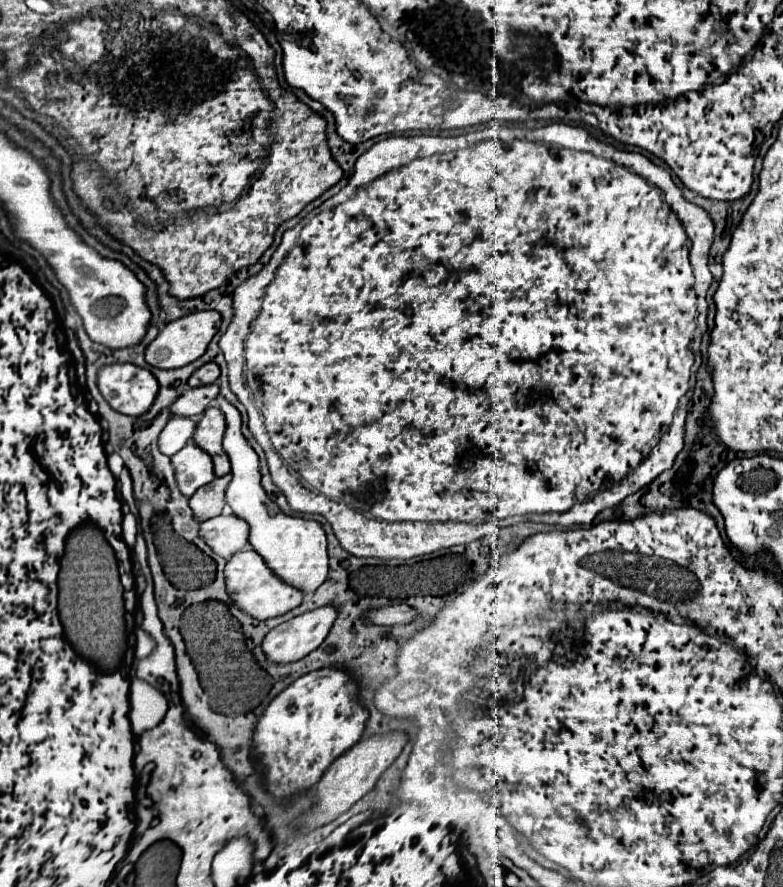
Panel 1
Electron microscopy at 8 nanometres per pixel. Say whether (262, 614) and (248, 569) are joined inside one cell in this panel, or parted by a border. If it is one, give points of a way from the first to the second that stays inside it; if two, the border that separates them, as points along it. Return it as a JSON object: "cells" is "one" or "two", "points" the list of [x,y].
{"cells":"one","points":[[259,592]]}

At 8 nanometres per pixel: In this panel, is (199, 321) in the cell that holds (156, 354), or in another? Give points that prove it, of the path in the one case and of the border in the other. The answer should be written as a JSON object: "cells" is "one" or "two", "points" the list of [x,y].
{"cells":"one","points":[[177,339]]}

